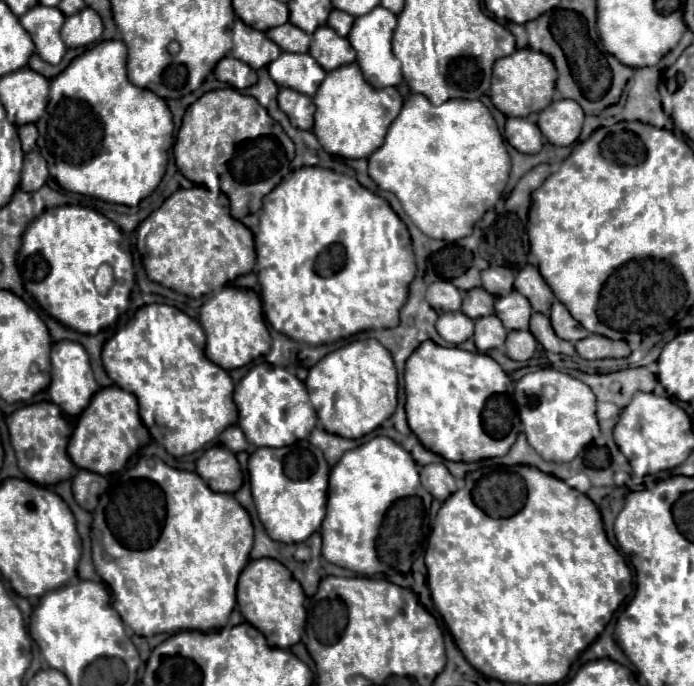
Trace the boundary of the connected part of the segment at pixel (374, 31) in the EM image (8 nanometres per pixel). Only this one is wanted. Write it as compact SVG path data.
M376 6L372 12L360 16L354 20L354 28L350 30L350 44L356 50L356 62L362 68L364 80L372 88L386 88L386 86L398 86L402 82L402 68L400 62L392 54L392 34L396 28L396 16L382 8Z

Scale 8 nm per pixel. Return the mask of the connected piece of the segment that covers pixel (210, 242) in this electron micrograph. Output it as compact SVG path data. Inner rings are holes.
M202 186L176 190L137 228L137 250L150 280L190 298L224 288L228 282L252 272L256 250L252 232L230 216L228 197Z

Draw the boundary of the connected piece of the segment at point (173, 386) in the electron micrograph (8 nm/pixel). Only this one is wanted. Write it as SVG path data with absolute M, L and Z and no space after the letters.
M150 304L142 306L136 316L104 344L102 350L102 362L108 376L116 382L116 386L138 398L140 418L150 430L150 436L172 456L186 456L204 448L222 430L238 422L238 410L234 408L232 400L234 382L224 368L216 366L204 356L204 344L206 336L199 321L186 316L174 306Z

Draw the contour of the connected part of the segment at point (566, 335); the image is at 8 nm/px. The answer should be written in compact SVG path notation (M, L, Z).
M554 302L552 304L552 314L550 314L550 320L552 320L552 328L554 332L562 338L562 340L568 340L568 342L578 342L586 336L590 336L588 330L582 328L580 322L576 322L570 312L566 310L566 306L562 302Z

